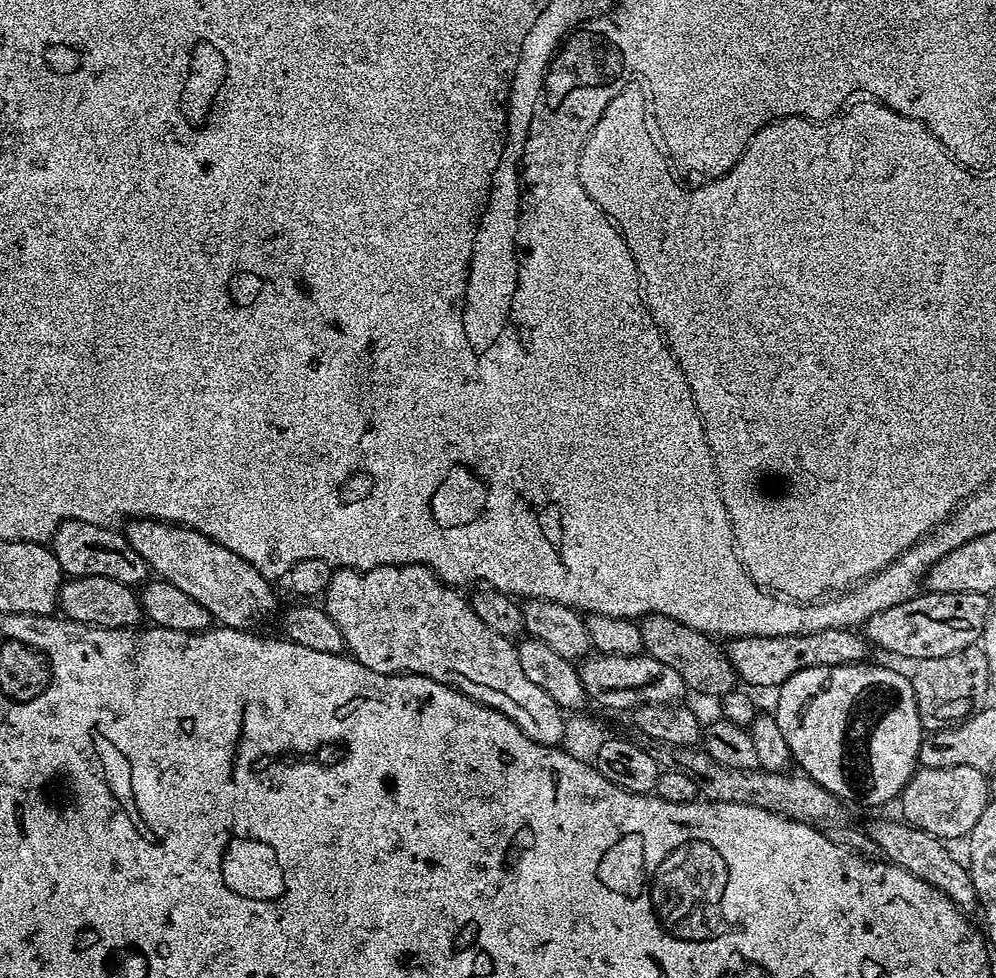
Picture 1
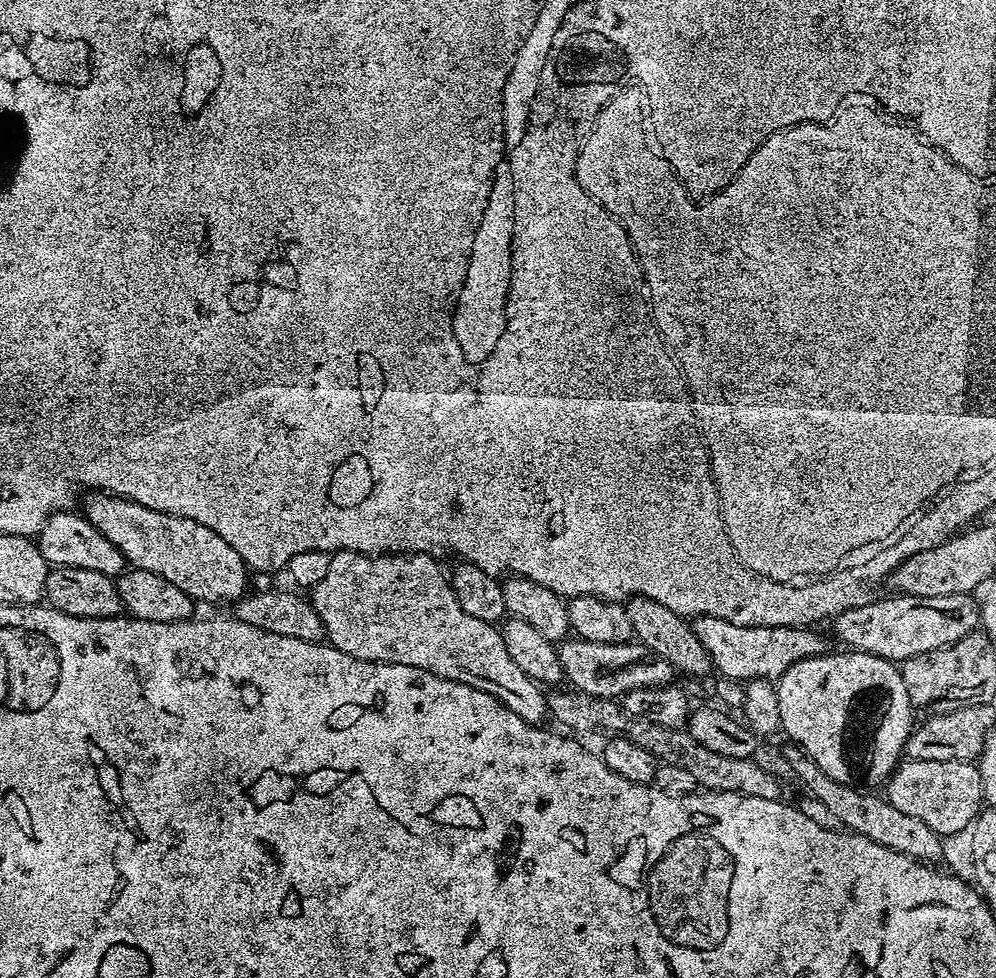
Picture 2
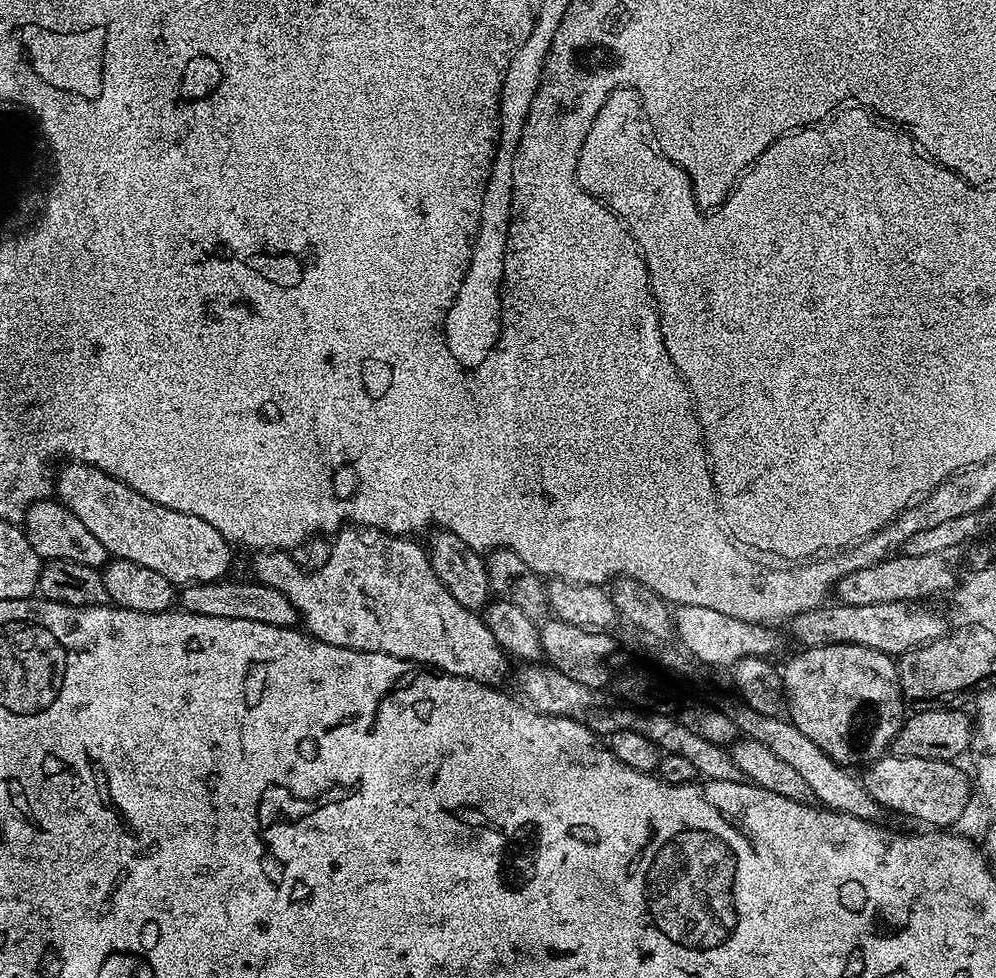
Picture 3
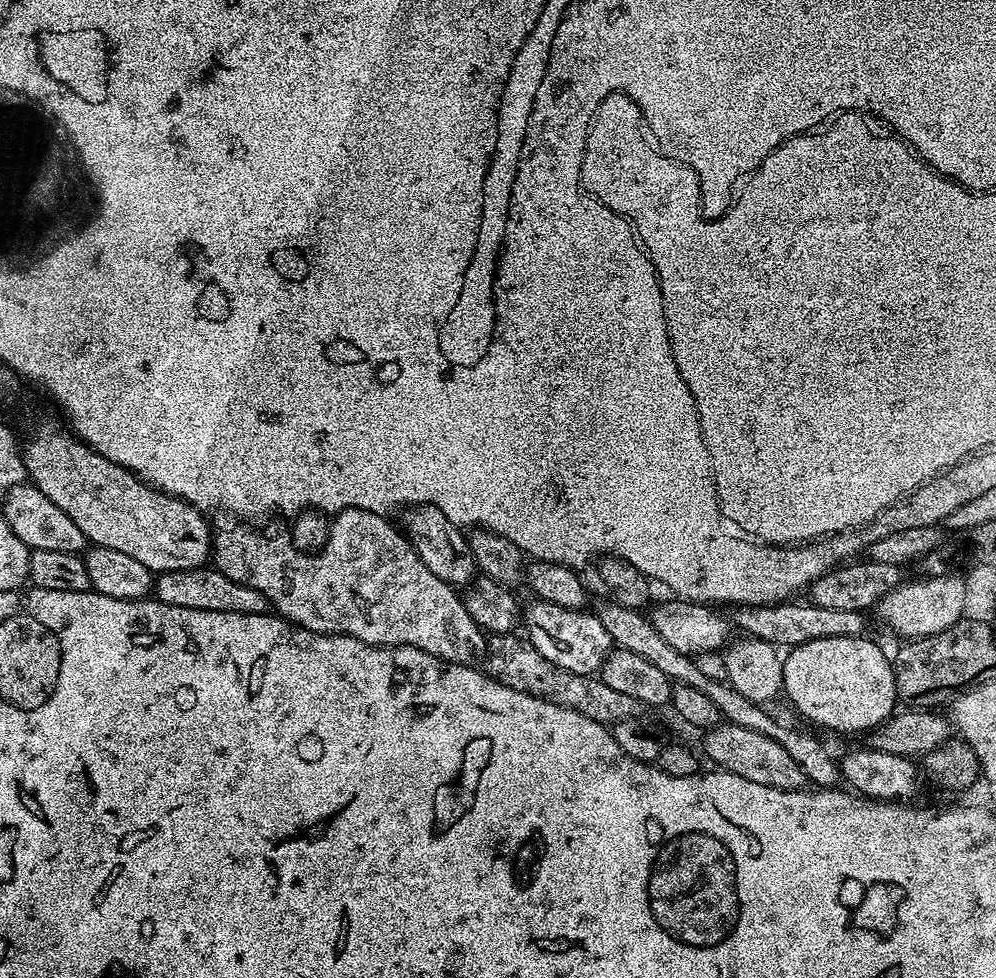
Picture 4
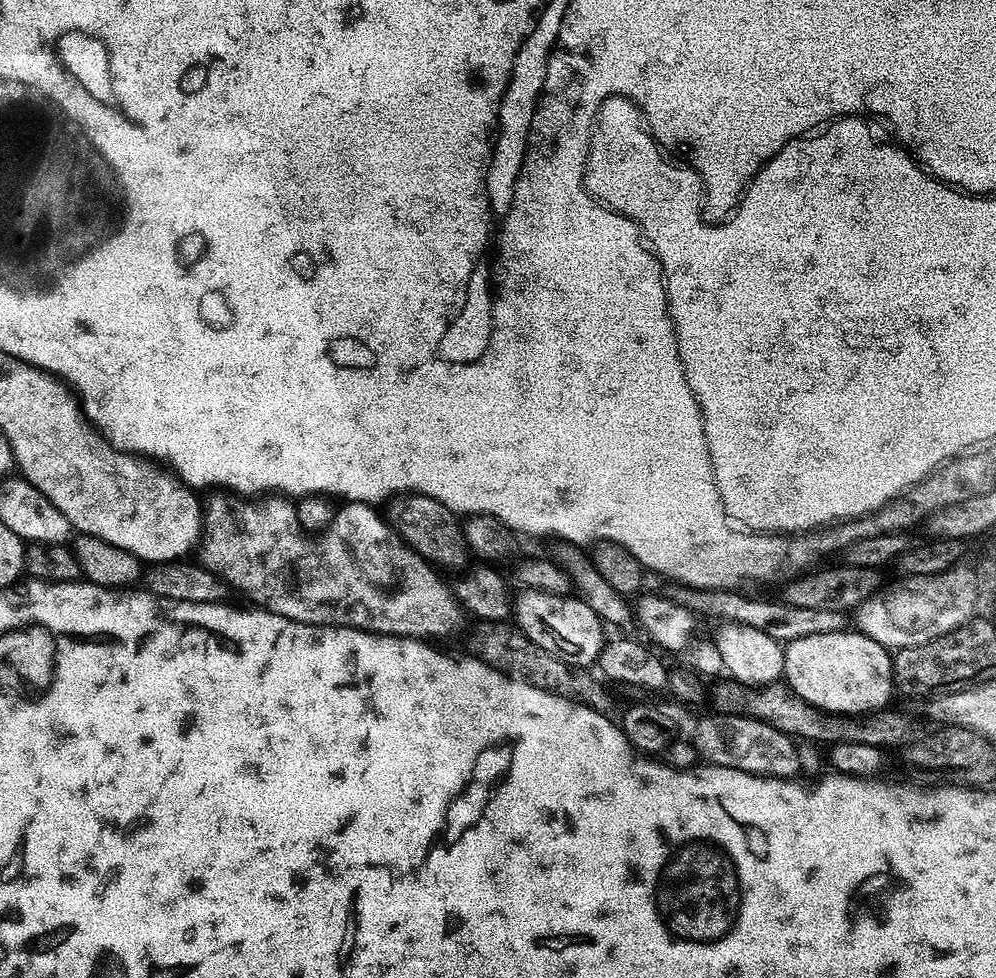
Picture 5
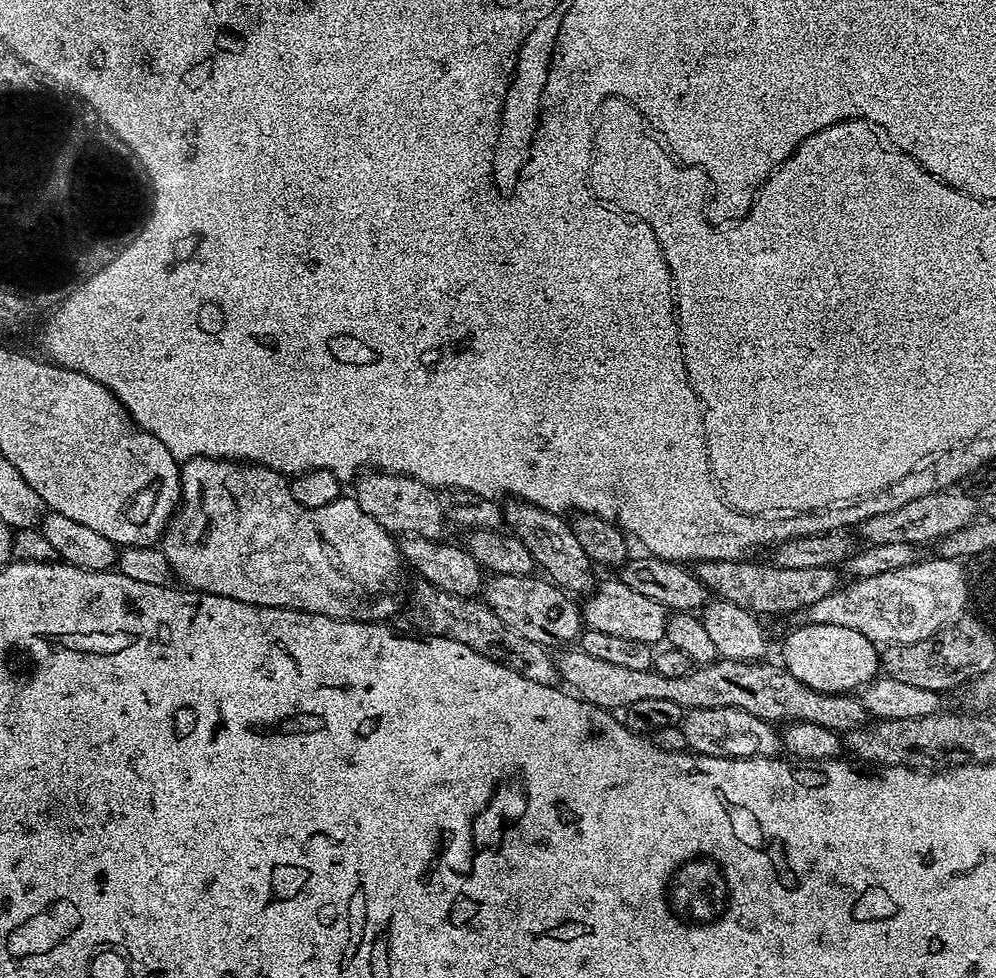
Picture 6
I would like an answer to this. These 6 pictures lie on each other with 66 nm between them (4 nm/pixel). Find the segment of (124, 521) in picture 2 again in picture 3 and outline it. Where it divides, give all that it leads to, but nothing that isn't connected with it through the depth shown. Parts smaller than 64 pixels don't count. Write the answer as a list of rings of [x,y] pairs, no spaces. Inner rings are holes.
[[[68,462],[64,466],[54,480],[55,495],[115,559],[138,562],[138,566],[158,570],[158,574],[174,586],[205,584],[229,575],[233,545],[225,536],[218,534],[210,522],[170,510],[138,494],[138,490],[126,486],[100,468],[79,462]]]

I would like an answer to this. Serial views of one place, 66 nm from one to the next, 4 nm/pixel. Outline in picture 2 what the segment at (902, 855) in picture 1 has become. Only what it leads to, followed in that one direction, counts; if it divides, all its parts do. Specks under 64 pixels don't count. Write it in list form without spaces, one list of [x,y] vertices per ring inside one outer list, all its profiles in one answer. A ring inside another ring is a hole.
[[[788,746],[784,752],[784,760],[792,767],[792,772],[809,788],[809,793],[823,803],[835,817],[844,821],[847,831],[855,832],[857,836],[865,836],[875,844],[886,846],[895,852],[912,856],[927,864],[936,864],[942,856],[943,841],[936,832],[931,831],[926,822],[918,822],[918,818],[910,818],[910,814],[902,814],[883,795],[871,796],[871,791],[842,782],[834,782],[815,764],[801,748]]]

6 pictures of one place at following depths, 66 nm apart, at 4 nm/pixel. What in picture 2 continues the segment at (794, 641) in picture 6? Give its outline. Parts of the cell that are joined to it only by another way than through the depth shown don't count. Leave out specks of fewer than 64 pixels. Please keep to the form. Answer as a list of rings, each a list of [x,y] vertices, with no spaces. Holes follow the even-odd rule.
[[[832,650],[823,656],[815,656],[814,658],[806,658],[802,662],[794,662],[794,666],[790,666],[790,670],[786,670],[786,674],[780,676],[778,683],[775,685],[778,709],[781,715],[780,726],[783,735],[788,735],[792,739],[789,741],[795,747],[801,748],[826,775],[834,778],[834,782],[842,782],[843,784],[851,784],[853,786],[883,785],[885,780],[896,771],[901,763],[904,756],[904,747],[914,727],[914,719],[912,720],[914,709],[910,702],[910,694],[906,694],[906,682],[900,677],[899,667],[893,661],[883,660],[874,654],[866,654],[865,652],[839,651],[835,652],[835,650]]]

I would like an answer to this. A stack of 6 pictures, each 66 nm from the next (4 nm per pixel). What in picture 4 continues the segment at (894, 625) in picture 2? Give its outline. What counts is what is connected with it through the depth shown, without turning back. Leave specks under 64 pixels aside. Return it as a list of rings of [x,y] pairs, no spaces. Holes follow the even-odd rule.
[[[805,602],[805,604],[794,603],[741,604],[731,609],[732,616],[730,615],[730,620],[735,627],[737,624],[741,628],[742,631],[740,632],[745,637],[764,640],[784,650],[791,650],[806,642],[814,642],[818,638],[865,635],[865,613],[855,612],[854,610],[826,610],[826,606],[818,606],[811,602]]]

